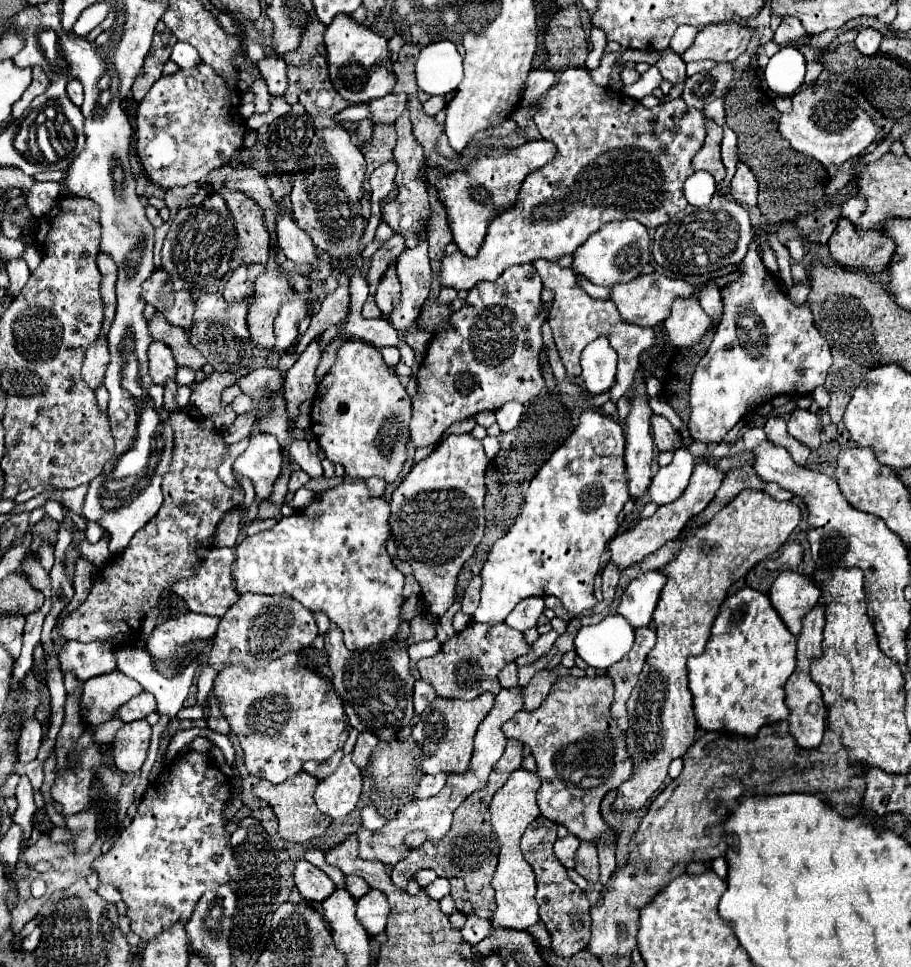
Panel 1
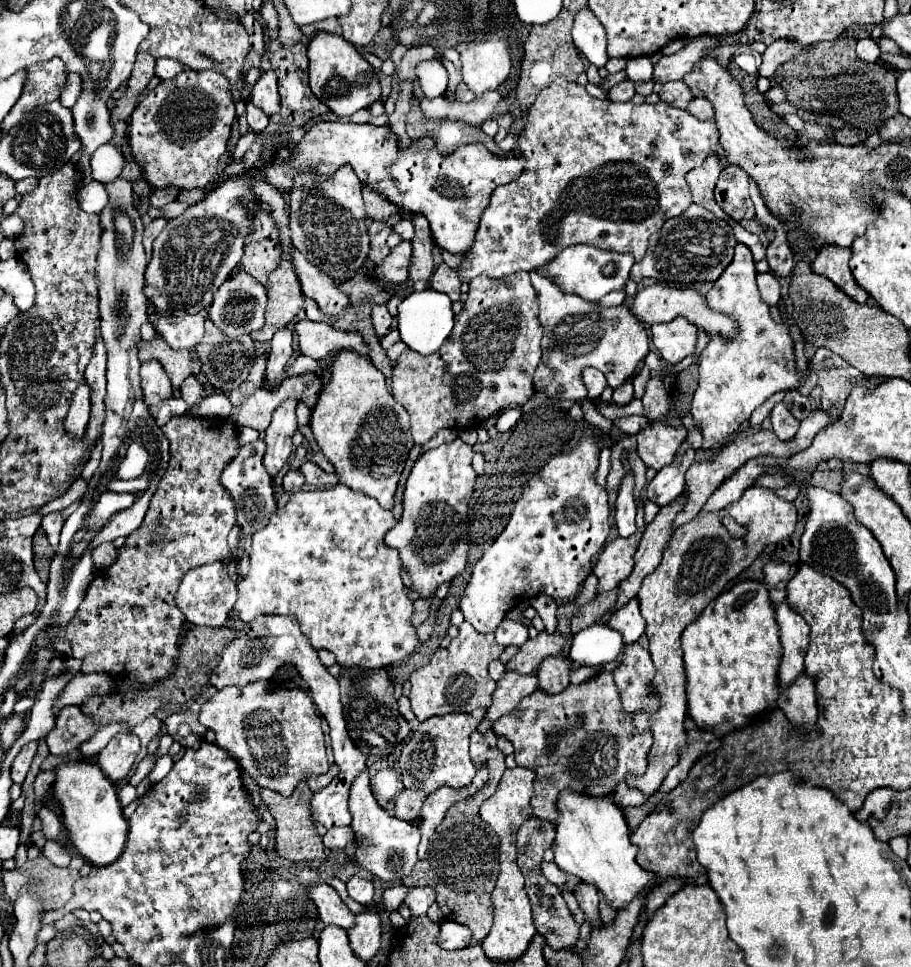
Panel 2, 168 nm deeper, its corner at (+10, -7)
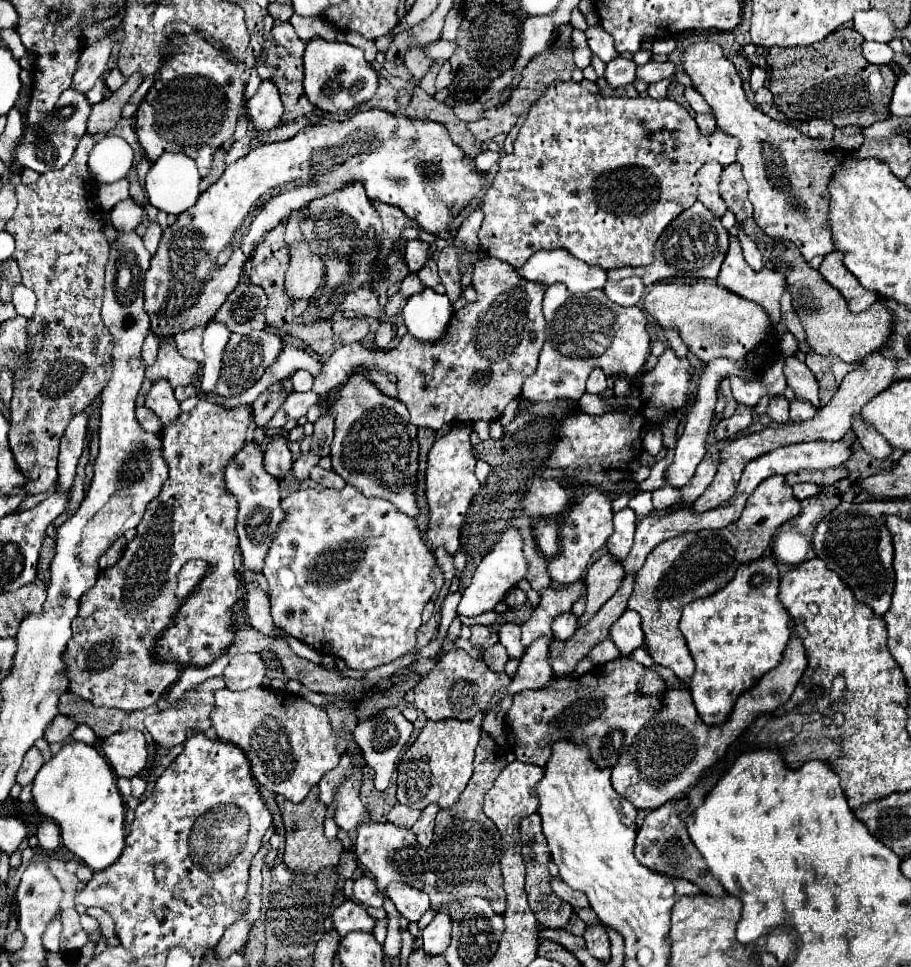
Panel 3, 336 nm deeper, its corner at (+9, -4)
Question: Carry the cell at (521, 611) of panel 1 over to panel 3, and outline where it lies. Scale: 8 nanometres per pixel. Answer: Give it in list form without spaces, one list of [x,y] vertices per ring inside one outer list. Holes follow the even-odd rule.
[[[506,622],[500,626],[498,630],[500,636],[500,644],[508,650],[510,658],[520,658],[524,654],[524,648],[520,646],[520,626],[514,622]]]

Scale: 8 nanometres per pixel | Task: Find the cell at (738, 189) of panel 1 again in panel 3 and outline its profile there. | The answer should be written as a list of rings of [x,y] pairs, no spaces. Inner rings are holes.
[[[730,164],[722,170],[720,196],[726,202],[728,210],[734,212],[738,222],[744,222],[746,218],[752,216],[752,202],[748,200],[748,184],[738,164]]]

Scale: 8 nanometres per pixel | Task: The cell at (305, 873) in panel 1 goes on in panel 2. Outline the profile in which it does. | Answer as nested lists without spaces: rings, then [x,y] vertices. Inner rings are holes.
[[[319,883],[309,887],[309,899],[317,905],[319,917],[325,925],[337,925],[345,931],[355,925],[355,915],[347,909],[347,905],[331,885]]]

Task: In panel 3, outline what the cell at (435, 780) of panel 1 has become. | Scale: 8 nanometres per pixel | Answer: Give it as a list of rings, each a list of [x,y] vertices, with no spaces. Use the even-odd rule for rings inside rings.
[[[396,804],[390,814],[388,814],[388,820],[394,822],[396,826],[414,826],[414,822],[418,820],[420,812],[414,810],[414,808],[408,808],[408,806],[402,806],[402,804]]]

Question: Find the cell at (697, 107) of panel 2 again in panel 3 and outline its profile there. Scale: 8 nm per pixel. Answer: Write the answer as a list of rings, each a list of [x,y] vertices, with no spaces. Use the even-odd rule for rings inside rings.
[[[696,114],[694,120],[698,122],[698,128],[702,130],[702,134],[710,134],[716,128],[716,120],[712,114]]]

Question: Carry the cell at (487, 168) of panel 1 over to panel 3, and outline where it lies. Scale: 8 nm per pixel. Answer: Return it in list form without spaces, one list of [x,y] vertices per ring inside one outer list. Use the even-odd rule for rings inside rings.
[[[378,108],[352,114],[342,122],[320,120],[318,124],[306,126],[290,140],[262,144],[244,158],[228,164],[218,182],[202,192],[196,204],[182,212],[178,220],[162,232],[162,240],[146,272],[144,306],[152,322],[152,332],[164,338],[212,320],[226,296],[234,290],[234,284],[238,284],[250,252],[262,242],[268,230],[284,222],[292,210],[304,208],[306,202],[330,194],[354,180],[364,184],[370,200],[396,206],[404,210],[408,218],[416,220],[422,230],[438,238],[450,238],[450,224],[488,186],[488,172],[476,168],[474,158],[468,158],[464,150],[450,140],[442,124],[432,120],[410,120],[402,114],[390,114]]]

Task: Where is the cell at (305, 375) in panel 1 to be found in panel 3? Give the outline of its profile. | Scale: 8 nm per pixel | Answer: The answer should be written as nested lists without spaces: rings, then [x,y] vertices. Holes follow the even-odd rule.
[[[286,432],[274,434],[266,446],[264,454],[264,466],[274,478],[284,478],[290,474],[292,466],[292,452],[288,448],[288,438]]]

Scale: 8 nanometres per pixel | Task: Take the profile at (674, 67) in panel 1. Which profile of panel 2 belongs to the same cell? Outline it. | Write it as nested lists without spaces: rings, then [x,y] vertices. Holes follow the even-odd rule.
[[[669,81],[661,87],[659,93],[661,101],[669,103],[671,107],[679,107],[679,109],[687,109],[689,103],[695,99],[693,93],[689,91],[689,87],[683,81]]]

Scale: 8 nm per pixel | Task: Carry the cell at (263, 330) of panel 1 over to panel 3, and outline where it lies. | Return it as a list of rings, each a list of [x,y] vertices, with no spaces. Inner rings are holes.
[[[296,210],[290,214],[286,222],[286,244],[290,248],[290,266],[286,270],[286,294],[292,300],[312,298],[314,292],[322,286],[322,278],[326,274],[322,262],[310,254],[310,248],[300,232],[302,212]]]

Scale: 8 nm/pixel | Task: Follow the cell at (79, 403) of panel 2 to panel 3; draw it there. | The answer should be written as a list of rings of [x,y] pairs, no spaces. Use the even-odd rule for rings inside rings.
[[[78,412],[62,440],[60,440],[60,458],[58,458],[58,490],[70,490],[74,476],[76,476],[76,466],[84,450],[84,438],[86,438],[86,426],[88,426],[88,414]]]

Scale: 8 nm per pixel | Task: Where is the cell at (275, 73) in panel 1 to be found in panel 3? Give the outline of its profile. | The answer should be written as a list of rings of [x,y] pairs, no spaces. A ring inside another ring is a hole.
[[[262,80],[258,92],[246,102],[248,118],[254,122],[256,132],[266,132],[280,126],[280,116],[284,112],[278,88],[272,80]]]

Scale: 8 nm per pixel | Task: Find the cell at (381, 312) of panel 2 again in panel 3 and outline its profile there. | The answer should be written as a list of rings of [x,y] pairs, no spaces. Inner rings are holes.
[[[388,320],[380,322],[380,326],[376,330],[376,346],[378,348],[386,348],[392,338],[394,338],[394,326],[392,326],[392,322],[388,322]]]

